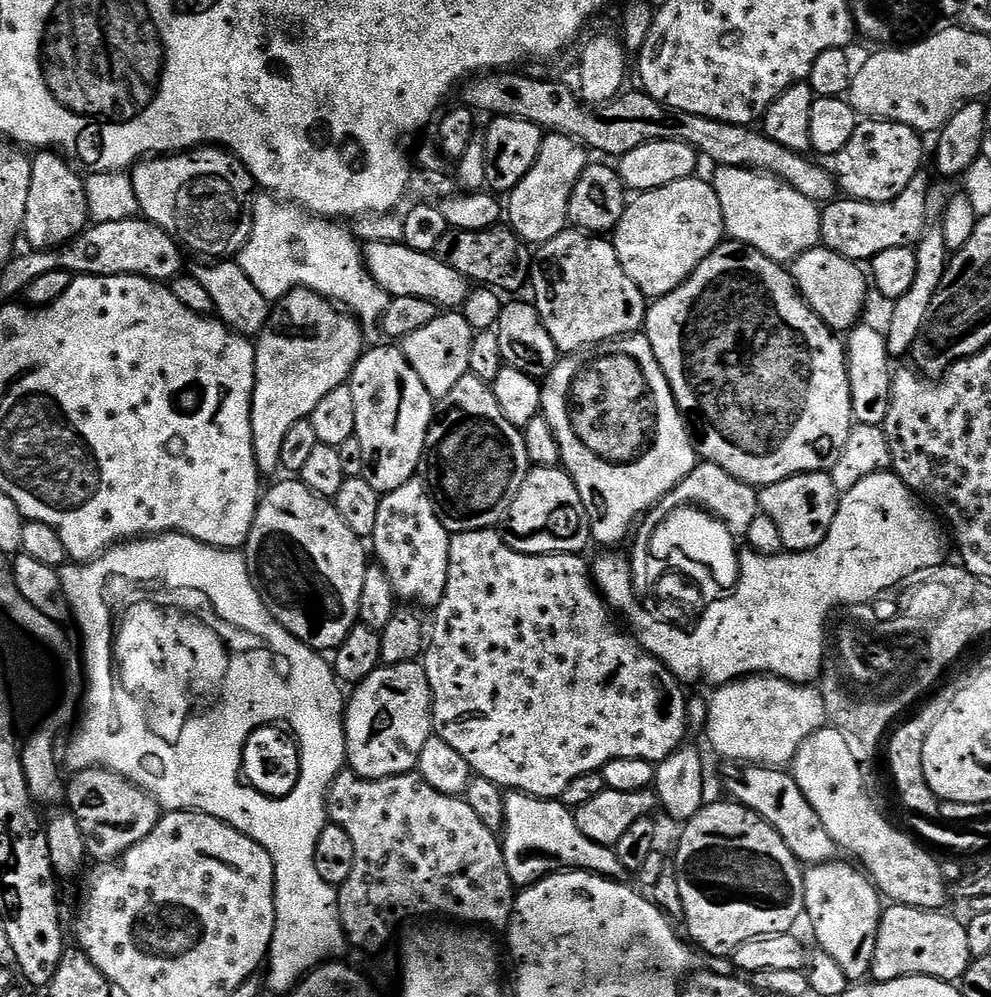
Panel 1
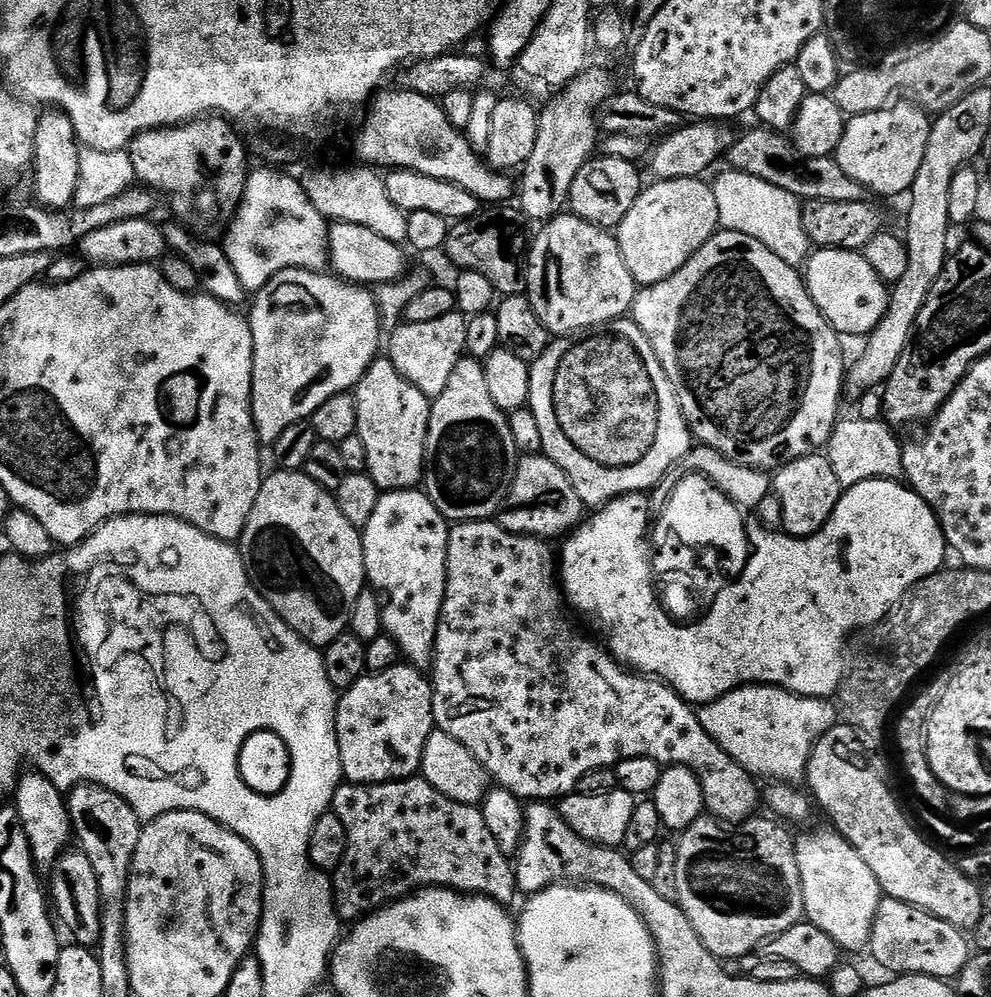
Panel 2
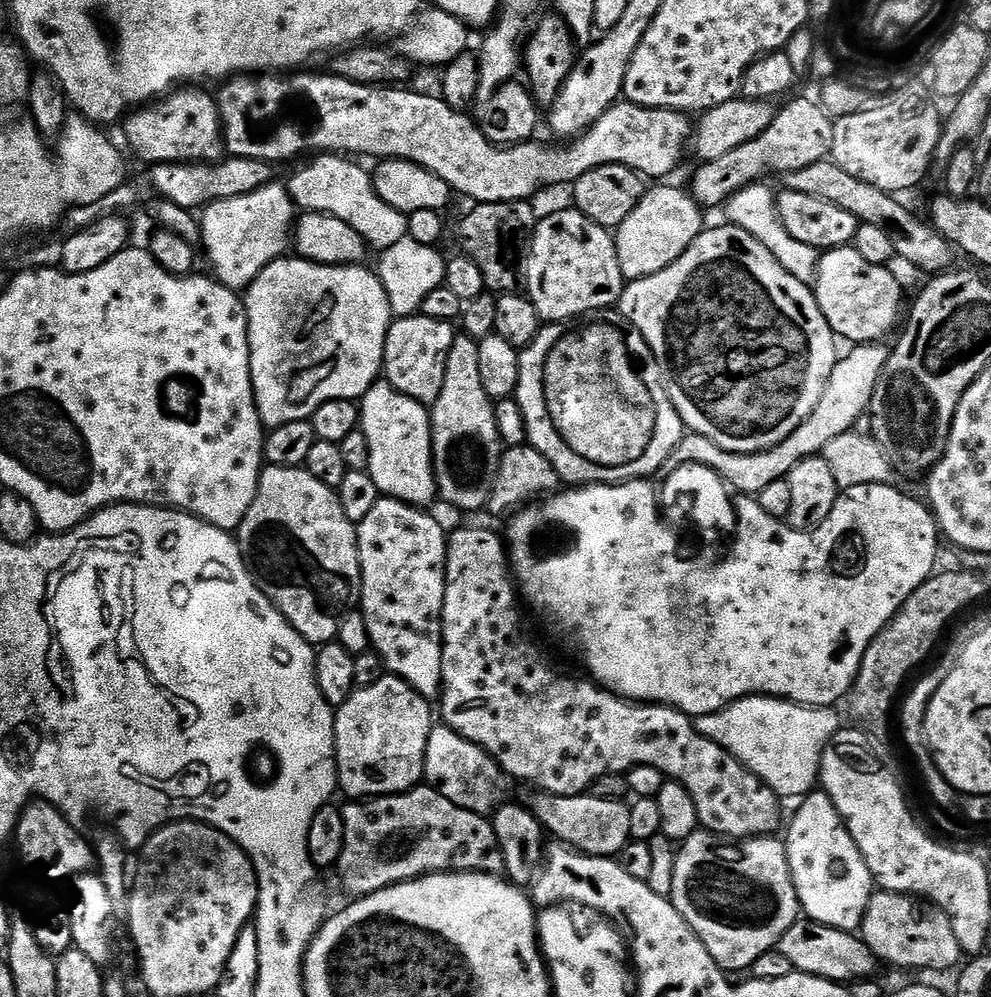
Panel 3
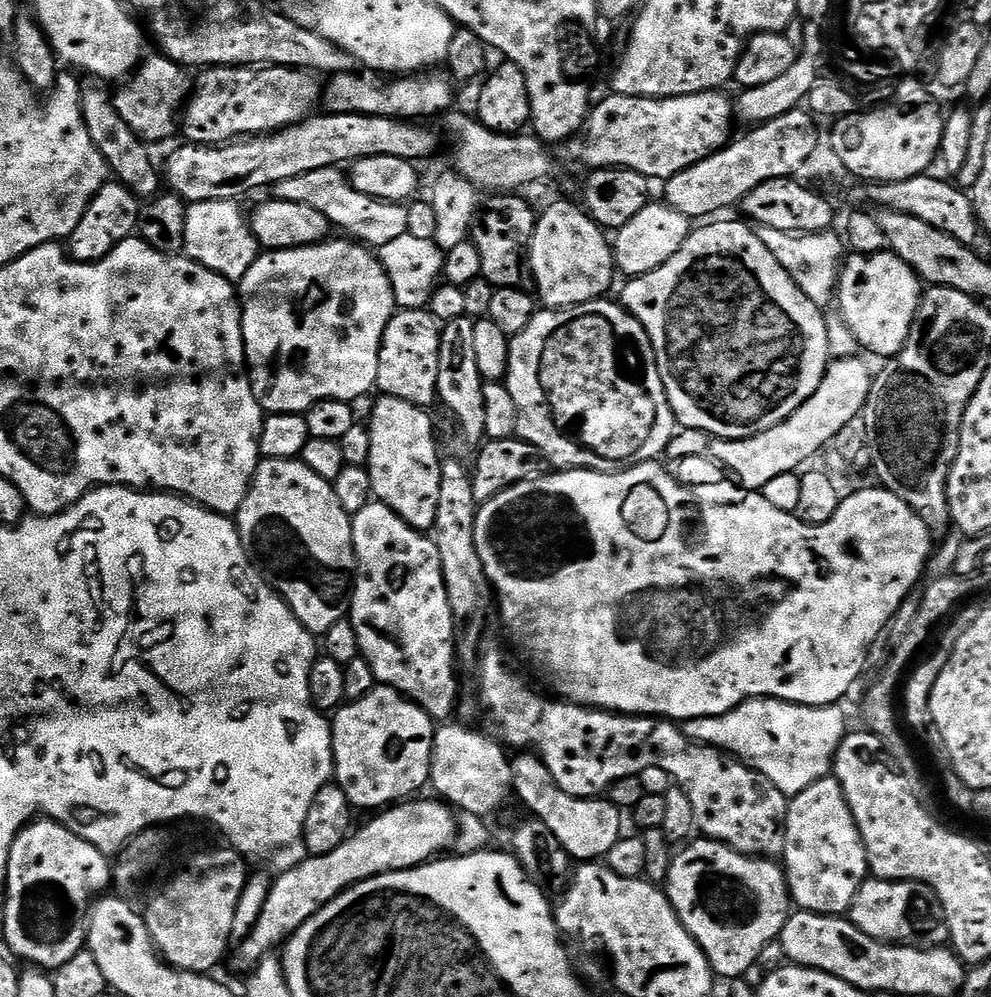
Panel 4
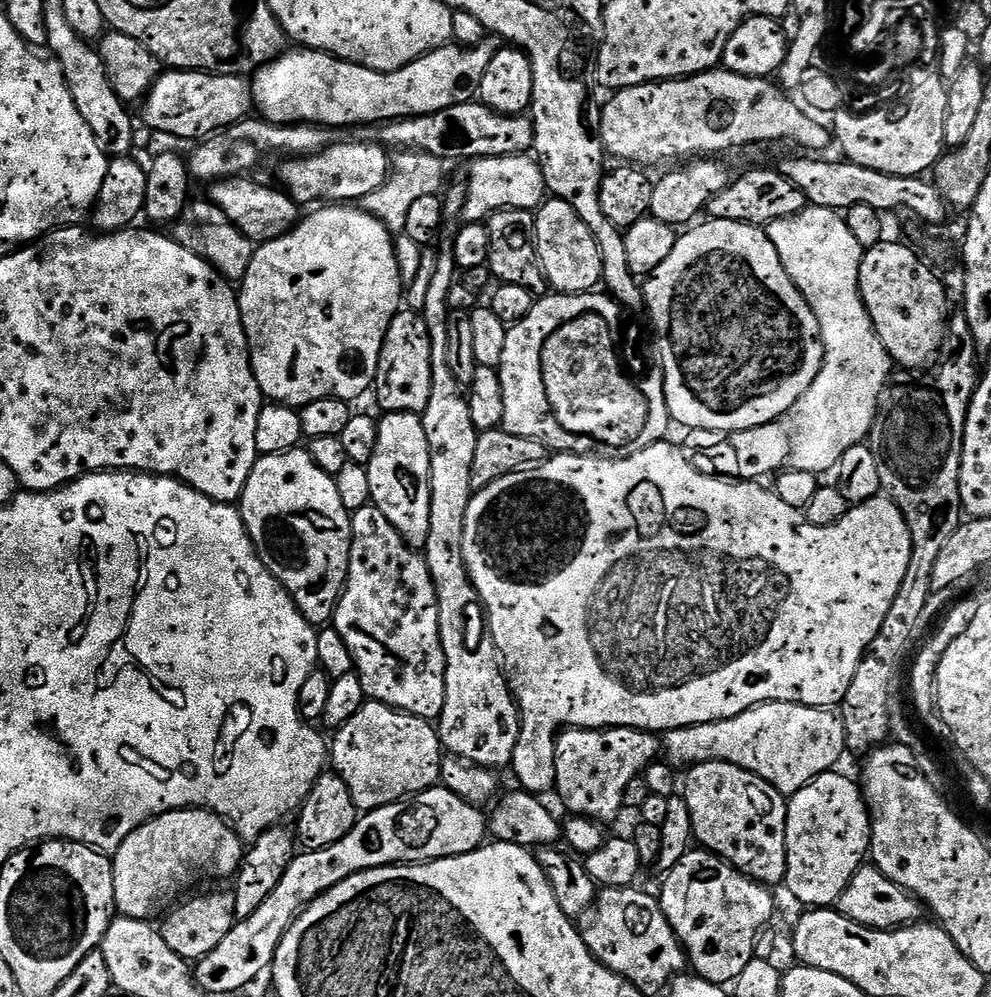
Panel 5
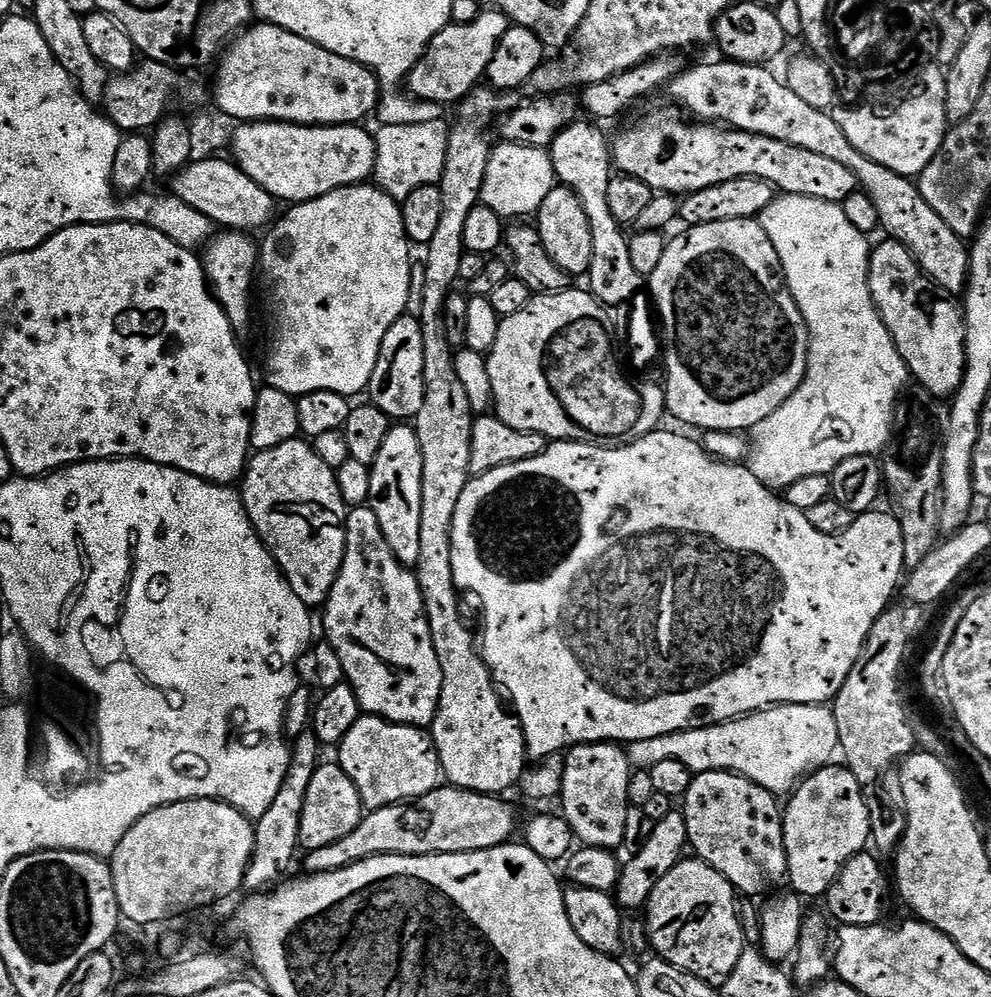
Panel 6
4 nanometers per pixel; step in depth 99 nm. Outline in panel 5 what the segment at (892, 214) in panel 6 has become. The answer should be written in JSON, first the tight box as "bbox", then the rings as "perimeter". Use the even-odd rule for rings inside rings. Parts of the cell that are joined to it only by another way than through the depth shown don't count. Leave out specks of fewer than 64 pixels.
{"bbox":[600,70,833,166],"perimeter":[[[713,70],[697,76],[684,76],[681,80],[657,80],[655,84],[639,84],[613,91],[608,105],[605,103],[600,109],[600,137],[605,153],[609,157],[617,156],[620,159],[617,161],[631,162],[636,166],[664,164],[667,160],[680,162],[685,158],[708,158],[720,154],[716,152],[744,148],[747,144],[764,144],[767,140],[793,140],[809,148],[812,151],[809,153],[823,153],[820,151],[828,143],[833,143],[833,133],[829,129],[827,132],[815,120],[815,115],[809,114],[799,103],[796,105],[783,87],[772,83],[768,78],[748,78],[742,74]]]}

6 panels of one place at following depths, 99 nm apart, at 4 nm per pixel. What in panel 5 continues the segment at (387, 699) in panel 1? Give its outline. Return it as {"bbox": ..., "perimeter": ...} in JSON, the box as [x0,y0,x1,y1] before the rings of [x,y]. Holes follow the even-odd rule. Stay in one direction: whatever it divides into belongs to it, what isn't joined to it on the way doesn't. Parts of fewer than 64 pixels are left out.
{"bbox":[330,700,442,812],"perimeter":[[[368,700],[341,728],[335,729],[333,740],[330,740],[330,764],[335,775],[346,782],[350,790],[350,798],[354,798],[354,806],[361,812],[373,812],[387,804],[395,804],[398,800],[435,788],[442,780],[442,745],[439,731],[429,721],[412,716],[408,712],[399,712],[376,700]]]}

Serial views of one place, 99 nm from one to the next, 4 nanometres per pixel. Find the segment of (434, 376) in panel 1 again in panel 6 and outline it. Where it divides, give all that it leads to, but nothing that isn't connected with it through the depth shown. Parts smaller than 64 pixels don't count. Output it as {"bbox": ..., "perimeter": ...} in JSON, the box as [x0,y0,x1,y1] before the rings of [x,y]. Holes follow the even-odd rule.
{"bbox":[366,314,424,422],"perimeter":[[[405,314],[386,330],[374,374],[366,389],[367,399],[394,422],[415,421],[424,401],[424,367],[422,366],[422,326],[415,315]]]}

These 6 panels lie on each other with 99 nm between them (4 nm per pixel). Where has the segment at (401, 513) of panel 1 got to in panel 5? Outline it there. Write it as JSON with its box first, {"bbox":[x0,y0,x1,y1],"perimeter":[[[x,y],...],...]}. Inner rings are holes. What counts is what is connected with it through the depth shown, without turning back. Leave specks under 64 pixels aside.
{"bbox":[334,506,446,722],"perimeter":[[[375,506],[359,508],[356,512],[351,513],[351,517],[352,549],[348,563],[348,580],[344,583],[344,593],[340,595],[340,601],[336,607],[334,626],[338,630],[338,634],[342,634],[342,642],[346,642],[346,646],[350,646],[354,671],[360,677],[362,690],[368,700],[376,700],[379,704],[396,708],[399,712],[408,712],[412,716],[429,722],[439,721],[442,706],[446,702],[446,654],[442,650],[442,638],[438,626],[438,594],[434,590],[430,570],[426,566],[423,555],[407,544],[402,538],[402,534],[398,534],[398,530],[394,530],[394,526],[390,526],[390,522],[386,522],[386,514],[382,514],[382,510],[378,510]]]}

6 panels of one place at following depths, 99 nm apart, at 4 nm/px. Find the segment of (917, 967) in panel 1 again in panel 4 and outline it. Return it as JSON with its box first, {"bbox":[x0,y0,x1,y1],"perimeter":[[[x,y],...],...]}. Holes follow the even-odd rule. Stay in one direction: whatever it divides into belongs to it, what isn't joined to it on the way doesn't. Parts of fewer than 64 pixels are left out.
{"bbox":[846,880,949,948],"perimeter":[[[864,880],[858,894],[854,894],[854,902],[848,908],[846,916],[854,926],[858,926],[858,930],[862,930],[862,934],[870,934],[870,938],[881,940],[883,944],[938,948],[949,943],[946,910],[942,910],[938,894],[934,894],[930,885],[918,884],[914,880]]]}

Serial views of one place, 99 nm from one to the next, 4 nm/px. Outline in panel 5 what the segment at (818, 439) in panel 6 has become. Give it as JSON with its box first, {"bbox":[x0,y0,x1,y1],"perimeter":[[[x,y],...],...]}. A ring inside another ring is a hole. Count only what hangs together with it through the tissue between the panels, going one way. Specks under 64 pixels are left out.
{"bbox":[766,206,894,473],"perimeter":[[[805,206],[801,212],[790,218],[770,222],[766,231],[794,286],[798,286],[810,310],[814,310],[814,318],[818,318],[820,323],[820,336],[824,339],[824,361],[818,378],[814,378],[810,390],[806,390],[806,394],[798,398],[790,413],[792,424],[790,423],[788,441],[788,464],[807,472],[831,473],[840,463],[842,454],[850,450],[850,446],[867,441],[880,395],[888,387],[894,372],[894,361],[886,346],[882,346],[860,293],[860,267],[866,250],[858,242],[858,238],[850,234],[850,226],[846,226],[843,215],[834,208]]]}

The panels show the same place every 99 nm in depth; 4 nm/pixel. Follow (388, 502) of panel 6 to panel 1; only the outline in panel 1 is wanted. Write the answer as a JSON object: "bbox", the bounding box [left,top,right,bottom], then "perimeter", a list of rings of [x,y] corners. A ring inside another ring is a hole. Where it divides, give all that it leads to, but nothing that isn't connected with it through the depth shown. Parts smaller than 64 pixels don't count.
{"bbox":[350,342,434,494],"perimeter":[[[384,342],[381,348],[369,347],[353,366],[350,377],[356,403],[355,436],[358,442],[362,442],[362,454],[366,461],[362,478],[381,494],[398,490],[398,486],[406,486],[406,482],[410,482],[421,471],[426,438],[434,419],[434,401],[430,390],[422,386],[422,378],[418,378],[417,372],[410,366],[403,347],[391,346],[391,343]]]}

